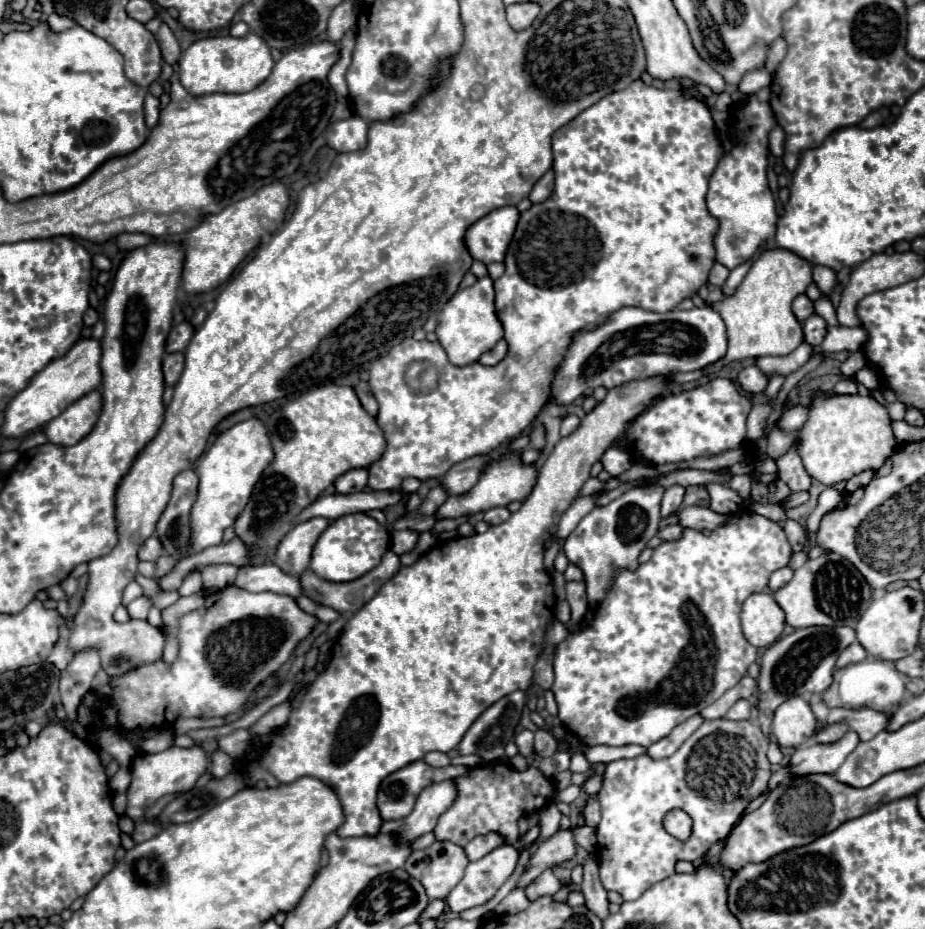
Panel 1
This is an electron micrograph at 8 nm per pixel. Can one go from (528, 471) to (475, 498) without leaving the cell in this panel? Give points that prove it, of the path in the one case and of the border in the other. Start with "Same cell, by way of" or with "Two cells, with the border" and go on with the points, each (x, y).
Same cell, by way of (499, 484)

